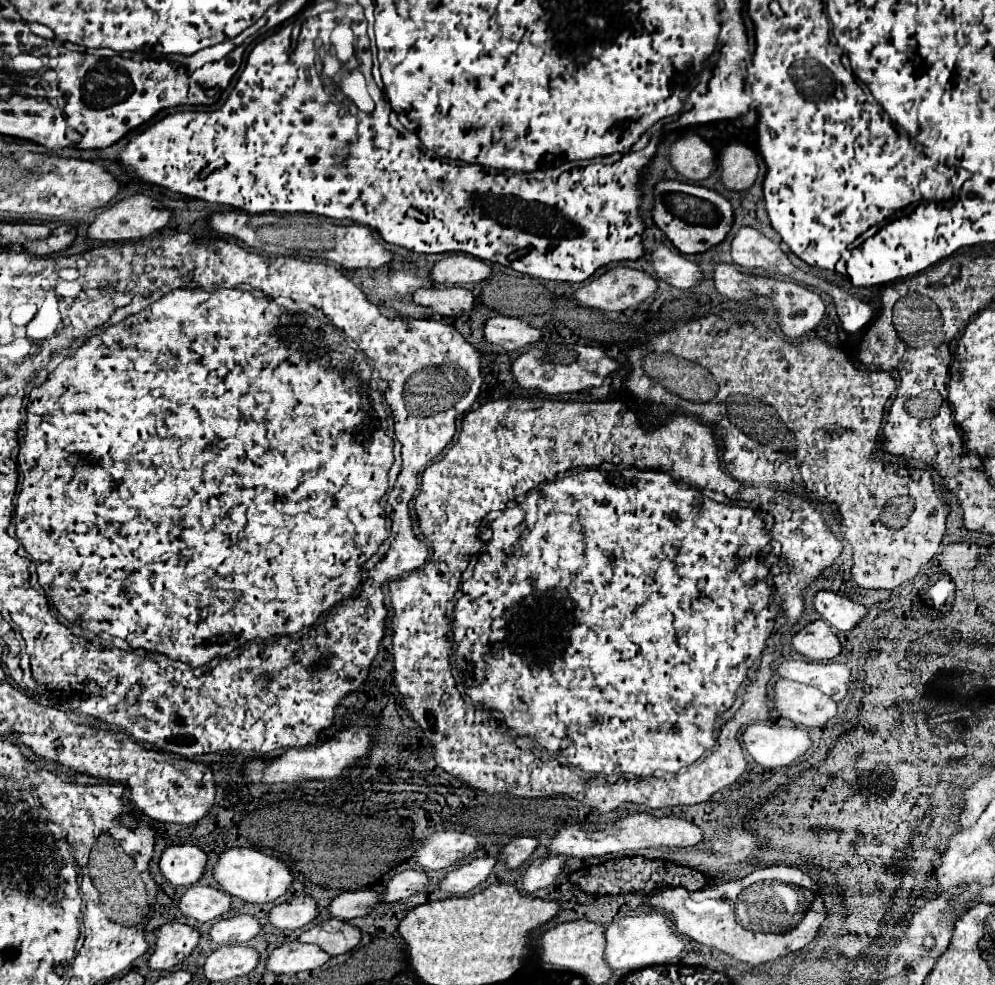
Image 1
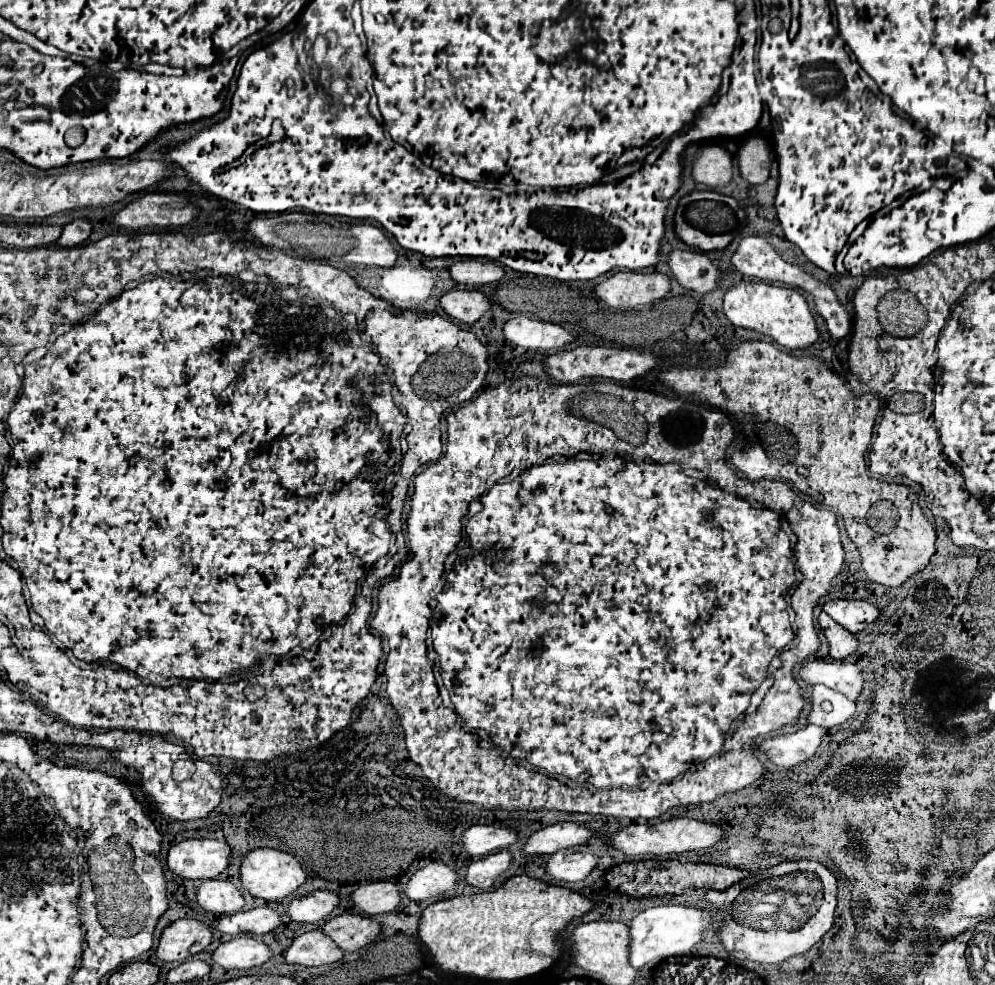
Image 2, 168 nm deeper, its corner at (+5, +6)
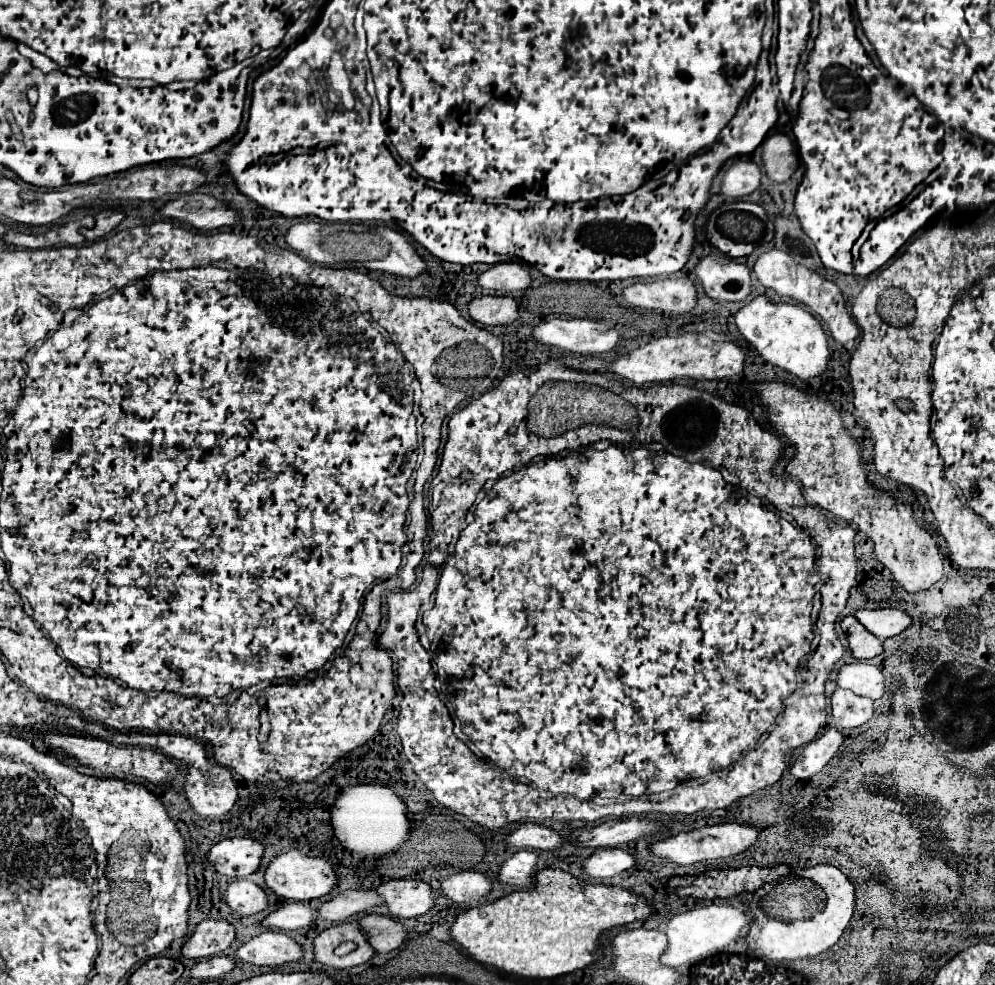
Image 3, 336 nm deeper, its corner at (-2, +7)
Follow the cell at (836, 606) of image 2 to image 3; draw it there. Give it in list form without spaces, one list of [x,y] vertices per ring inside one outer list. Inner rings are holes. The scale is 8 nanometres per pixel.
[[[882,608],[882,610],[858,610],[856,620],[868,628],[874,636],[880,640],[886,640],[890,636],[898,636],[906,628],[912,626],[912,618],[898,608]]]

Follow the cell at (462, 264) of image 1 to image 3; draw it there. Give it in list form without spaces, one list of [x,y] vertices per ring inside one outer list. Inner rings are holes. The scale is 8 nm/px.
[[[502,262],[490,266],[484,274],[480,274],[480,286],[502,290],[502,292],[518,292],[530,288],[530,274],[518,262]]]

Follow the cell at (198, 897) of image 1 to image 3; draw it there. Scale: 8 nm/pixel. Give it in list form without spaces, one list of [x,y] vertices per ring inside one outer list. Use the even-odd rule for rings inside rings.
[[[236,880],[226,890],[226,902],[238,914],[258,914],[270,906],[266,890],[250,880]]]

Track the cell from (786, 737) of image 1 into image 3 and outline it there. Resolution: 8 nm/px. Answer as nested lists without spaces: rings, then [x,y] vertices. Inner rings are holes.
[[[826,728],[826,732],[820,738],[812,740],[810,744],[798,750],[796,764],[790,766],[790,774],[794,774],[798,780],[810,780],[836,756],[842,742],[842,732],[838,732],[836,728]]]

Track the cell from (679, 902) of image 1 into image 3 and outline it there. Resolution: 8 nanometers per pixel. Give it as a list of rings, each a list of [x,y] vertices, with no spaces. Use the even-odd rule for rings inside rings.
[[[830,864],[806,868],[806,876],[810,876],[810,880],[814,880],[814,884],[818,884],[822,892],[826,892],[826,904],[822,906],[822,912],[818,912],[818,916],[810,920],[794,920],[790,924],[782,924],[782,920],[770,920],[770,916],[758,916],[758,912],[754,912],[754,898],[752,898],[750,902],[752,926],[750,926],[746,942],[756,956],[770,958],[770,960],[812,958],[824,952],[826,946],[834,946],[840,940],[842,932],[846,930],[854,914],[856,896],[854,896],[852,882],[836,866],[830,866]]]

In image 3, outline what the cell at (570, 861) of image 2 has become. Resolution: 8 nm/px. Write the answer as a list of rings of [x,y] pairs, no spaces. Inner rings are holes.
[[[600,848],[584,864],[584,872],[592,878],[610,878],[636,866],[636,856],[620,848]]]

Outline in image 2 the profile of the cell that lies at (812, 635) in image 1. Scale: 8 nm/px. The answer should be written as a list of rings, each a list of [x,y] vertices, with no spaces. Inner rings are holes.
[[[827,613],[819,615],[819,627],[829,643],[829,657],[831,659],[845,659],[857,649],[857,639],[845,627],[835,623]]]

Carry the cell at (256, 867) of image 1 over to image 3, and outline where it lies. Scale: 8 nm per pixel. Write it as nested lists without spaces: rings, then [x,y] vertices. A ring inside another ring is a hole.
[[[290,850],[284,852],[280,856],[276,856],[272,860],[272,864],[266,868],[266,876],[264,876],[268,888],[278,896],[278,898],[286,898],[286,900],[296,900],[296,902],[308,902],[308,900],[318,900],[326,894],[330,894],[334,890],[334,886],[338,884],[336,872],[332,868],[332,864],[326,858],[318,858],[318,856],[306,856],[300,854],[298,850]]]

